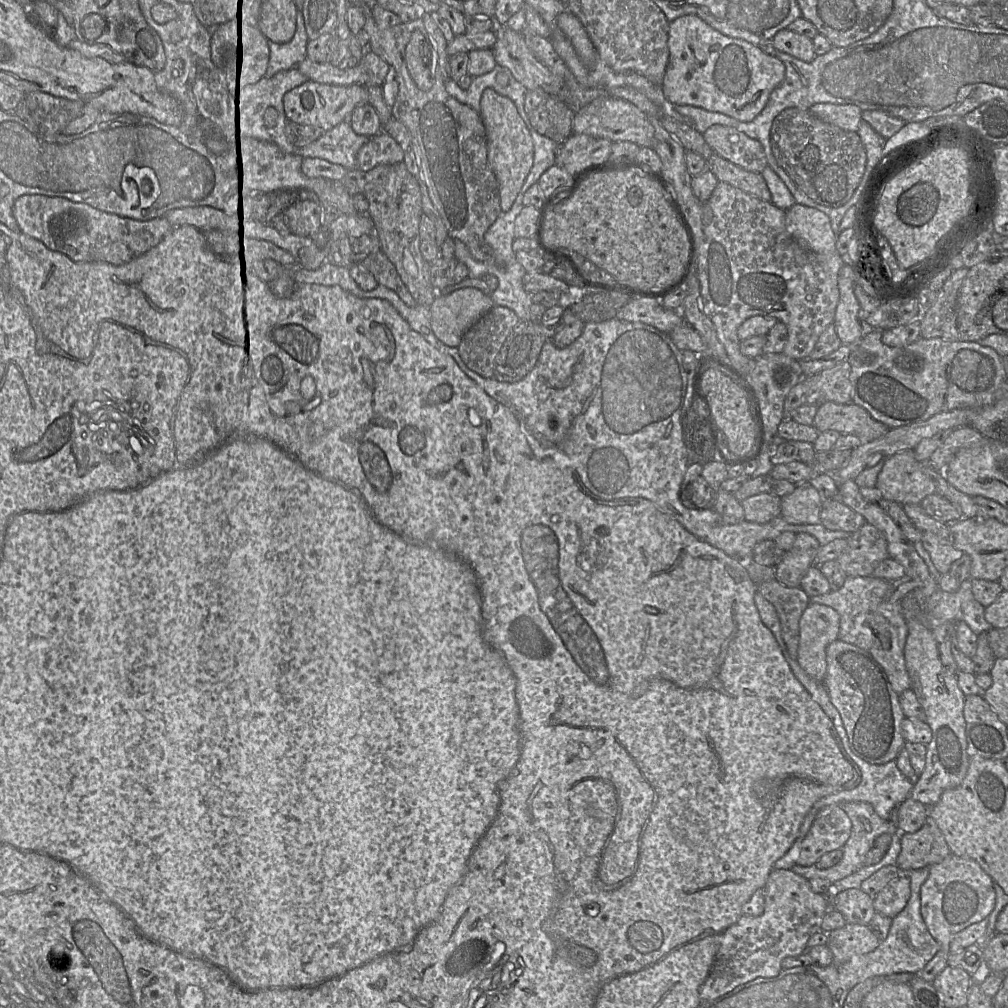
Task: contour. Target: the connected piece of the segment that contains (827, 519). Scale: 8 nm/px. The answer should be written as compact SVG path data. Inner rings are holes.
M823 499L820 520L828 530L844 531L849 534L866 524L862 515L853 511L839 499Z

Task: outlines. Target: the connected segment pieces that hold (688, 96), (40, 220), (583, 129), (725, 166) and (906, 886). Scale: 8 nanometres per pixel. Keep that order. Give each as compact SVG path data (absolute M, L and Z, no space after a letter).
M685 15L669 23L668 47L670 58L662 83L664 96L674 105L691 105L711 112L719 112L742 122L752 121L764 109L771 92L783 82L786 71L784 63L776 56L766 54L757 45L743 39L732 38L720 33L696 15Z
M41 194L18 197L13 206L13 215L21 232L75 262L125 264L158 245L173 229L163 216L141 221L104 212L85 203Z
M601 96L575 112L573 134L610 140L611 142L630 141L639 147L653 148L654 127L648 116L634 104L612 96Z
M717 153L706 160L707 167L720 182L726 182L763 201L771 202L771 193L761 173L750 172Z
M901 874L873 897L875 911L893 919L907 905L910 892L910 879Z

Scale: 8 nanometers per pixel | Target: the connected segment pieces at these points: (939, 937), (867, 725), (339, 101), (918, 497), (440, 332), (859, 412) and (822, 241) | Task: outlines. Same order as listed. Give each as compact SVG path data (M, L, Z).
M950 854L941 863L930 866L929 876L921 886L920 911L929 933L940 949L916 976L933 983L937 975L948 966L952 938L968 926L988 918L996 902L993 883L980 865L969 858Z
M840 639L828 645L826 662L823 685L842 718L852 753L875 765L895 760L906 742L901 728L905 715L882 666L869 652Z
M307 80L284 95L284 110L288 120L322 128L324 131L333 129L341 122L349 119L354 109L369 103L369 94L364 85L353 84L338 86Z
M911 450L898 452L886 458L875 487L881 492L883 499L900 505L919 505L926 496L936 491L935 483L928 475L928 464L916 460Z
M476 288L438 294L429 307L433 333L443 344L458 347L464 333L494 305L490 296Z
M824 402L817 407L813 426L819 431L835 430L840 434L851 434L862 443L870 442L885 435L890 429L871 417L855 403L838 404Z
M795 203L785 211L785 223L788 232L811 251L819 254L837 251L837 236L825 213Z

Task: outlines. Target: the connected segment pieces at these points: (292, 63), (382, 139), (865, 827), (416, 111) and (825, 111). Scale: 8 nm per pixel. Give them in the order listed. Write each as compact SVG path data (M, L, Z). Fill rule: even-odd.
M297 7L296 31L292 40L288 43L269 41L270 58L266 76L272 77L280 71L297 67L307 58L308 41L302 8Z
M382 130L363 145L356 156L356 168L369 171L381 164L395 164L404 161L404 151L397 141Z
M846 802L839 805L847 813L852 823L850 836L842 848L843 855L841 860L836 865L826 869L819 869L815 865L801 866L798 864L794 864L789 868L789 870L803 876L807 880L820 878L831 882L831 897L833 897L837 892L846 889L860 888L861 883L865 879L882 867L895 865L901 851L901 832L898 830L898 824L895 826L888 820L882 819L875 812L872 805L866 802ZM885 833L890 833L892 835L892 841L883 858L876 864L863 866L866 854L871 848L873 842L879 835Z
M356 4L356 5L361 5L365 11L366 20L365 20L365 25L364 25L363 30L365 30L370 37L371 51L376 53L380 57L382 57L396 71L397 81L399 84L399 92L397 95L397 99L391 108L391 112L392 112L393 117L396 118L397 120L399 120L400 122L402 122L407 127L407 129L409 130L409 132L411 134L411 137L413 140L413 145L414 145L414 148L416 150L416 155L418 157L418 163L420 166L422 178L423 178L423 180L427 186L428 195L429 195L434 207L438 211L440 217L442 218L442 221L443 221L443 223L446 226L446 229L448 231L449 237L462 241L467 246L471 256L476 261L483 262L483 263L494 263L494 260L495 260L494 251L493 251L492 247L485 242L484 234L486 233L488 228L495 222L495 220L497 219L499 214L502 212L502 210L500 207L500 194L499 194L498 182L497 182L497 179L496 179L496 177L495 177L495 175L494 175L494 173L493 173L493 171L490 168L490 165L488 163L487 137L486 137L485 127L484 127L484 124L483 124L482 119L480 117L480 114L477 113L470 106L460 103L458 100L456 100L454 97L452 97L447 92L447 90L445 88L445 80L443 79L441 72L439 70L437 44L428 34L428 32L425 28L424 22L423 22L421 17L417 18L416 20L410 21L410 22L406 22L406 23L402 22L396 26L383 28L383 27L380 27L373 18L372 7L371 7L372 4ZM414 31L420 31L424 35L425 43L427 43L427 45L431 51L432 66L430 67L430 71L431 71L432 78L434 79L434 84L433 84L433 87L429 91L422 91L417 87L416 83L412 79L412 77L408 71L408 68L407 68L405 49L406 49L406 45L408 44L408 42L411 38L411 35Z
M817 103L808 110L824 122L846 131L857 132L862 120L862 110L853 104Z

